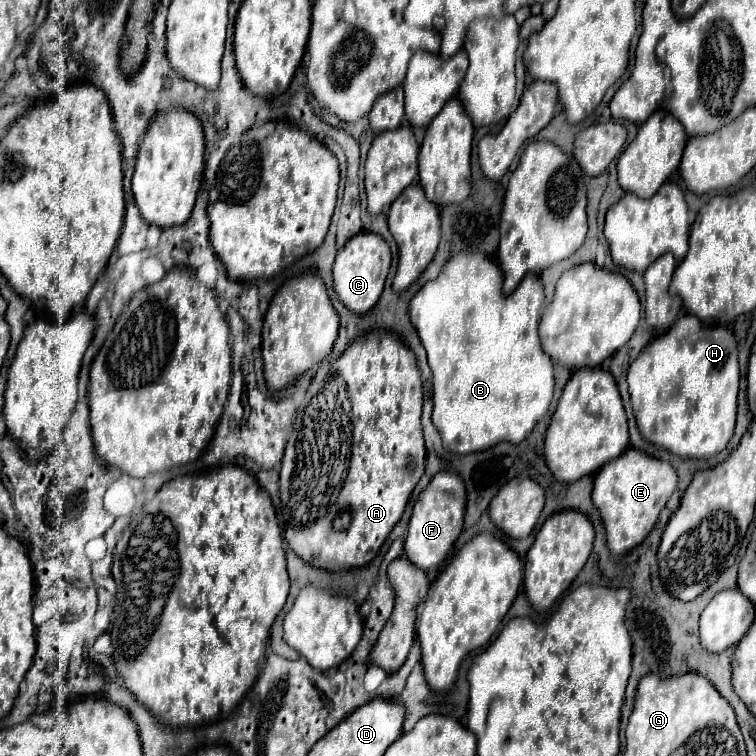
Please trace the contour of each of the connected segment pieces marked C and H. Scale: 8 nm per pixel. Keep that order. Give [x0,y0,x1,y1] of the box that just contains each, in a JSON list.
[[332,232,390,314],[628,314,738,458]]

